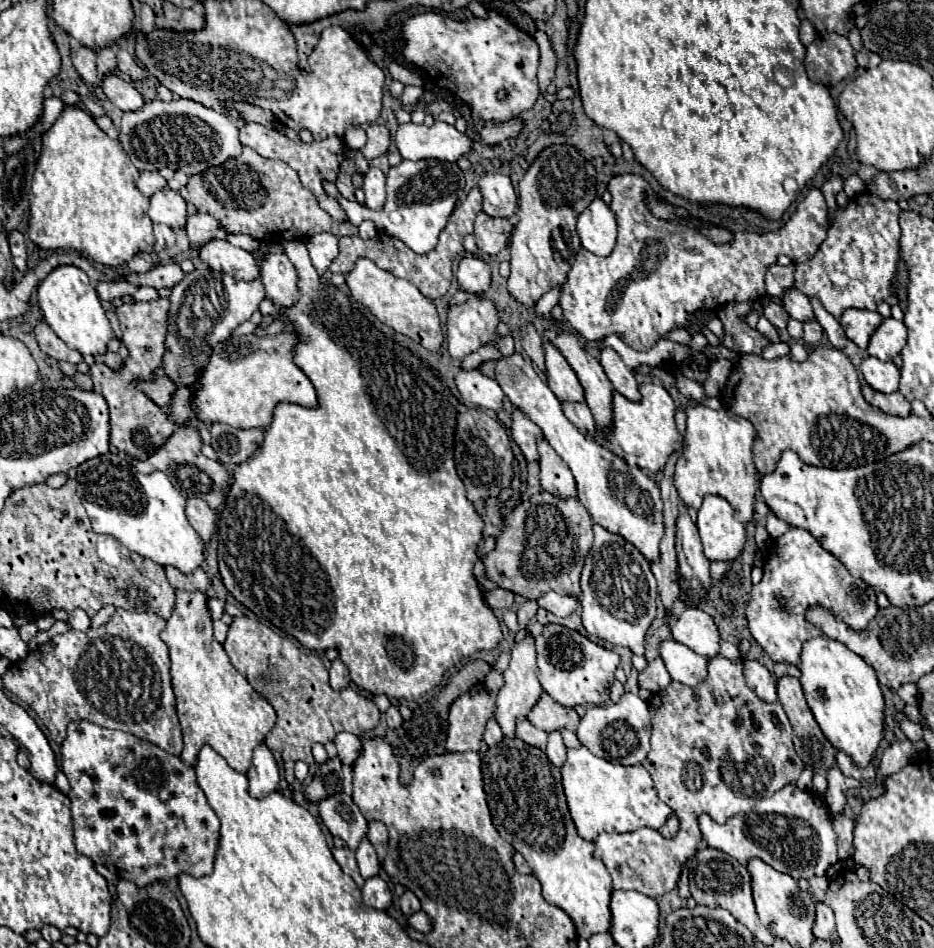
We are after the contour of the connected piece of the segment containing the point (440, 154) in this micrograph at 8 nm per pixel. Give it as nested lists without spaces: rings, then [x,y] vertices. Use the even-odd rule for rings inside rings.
[[[435,121],[431,127],[403,123],[397,127],[393,139],[401,157],[411,161],[443,159],[453,163],[469,153],[471,143],[465,133],[441,121]]]

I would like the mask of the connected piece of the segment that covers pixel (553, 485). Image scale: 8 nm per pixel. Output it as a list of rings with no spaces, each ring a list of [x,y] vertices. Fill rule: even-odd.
[[[545,437],[537,441],[539,445],[539,465],[541,465],[541,485],[545,491],[549,491],[555,497],[575,497],[575,479],[569,471],[569,467],[559,459],[555,449],[549,445]]]

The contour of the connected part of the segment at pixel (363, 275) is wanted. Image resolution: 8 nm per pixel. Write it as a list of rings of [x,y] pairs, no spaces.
[[[359,259],[353,271],[347,273],[347,285],[351,289],[351,295],[359,303],[363,303],[385,325],[411,337],[413,341],[421,343],[429,351],[439,351],[443,343],[443,329],[441,329],[437,307],[433,305],[431,299],[421,295],[421,291],[409,279],[395,277],[391,271],[377,267],[371,259]]]

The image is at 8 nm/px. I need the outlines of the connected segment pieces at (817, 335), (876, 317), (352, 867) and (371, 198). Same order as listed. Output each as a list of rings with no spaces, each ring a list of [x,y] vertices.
[[[809,319],[809,321],[805,321],[803,323],[803,327],[805,327],[805,333],[803,333],[803,339],[805,339],[805,343],[811,347],[811,345],[815,345],[821,337],[823,337],[823,327],[819,325],[819,321],[817,319]]]
[[[847,309],[843,311],[839,325],[845,331],[847,339],[851,339],[857,347],[865,349],[869,343],[871,333],[875,327],[883,321],[883,317],[877,311],[867,311],[867,309]]]
[[[343,847],[343,849],[333,849],[333,857],[335,861],[341,865],[341,869],[353,877],[353,881],[357,883],[357,887],[363,887],[363,877],[359,875],[359,869],[357,869],[357,863],[355,863],[355,855],[349,847]]]
[[[371,165],[365,181],[363,181],[363,191],[365,191],[365,205],[369,209],[379,209],[385,203],[385,173],[377,167]]]

